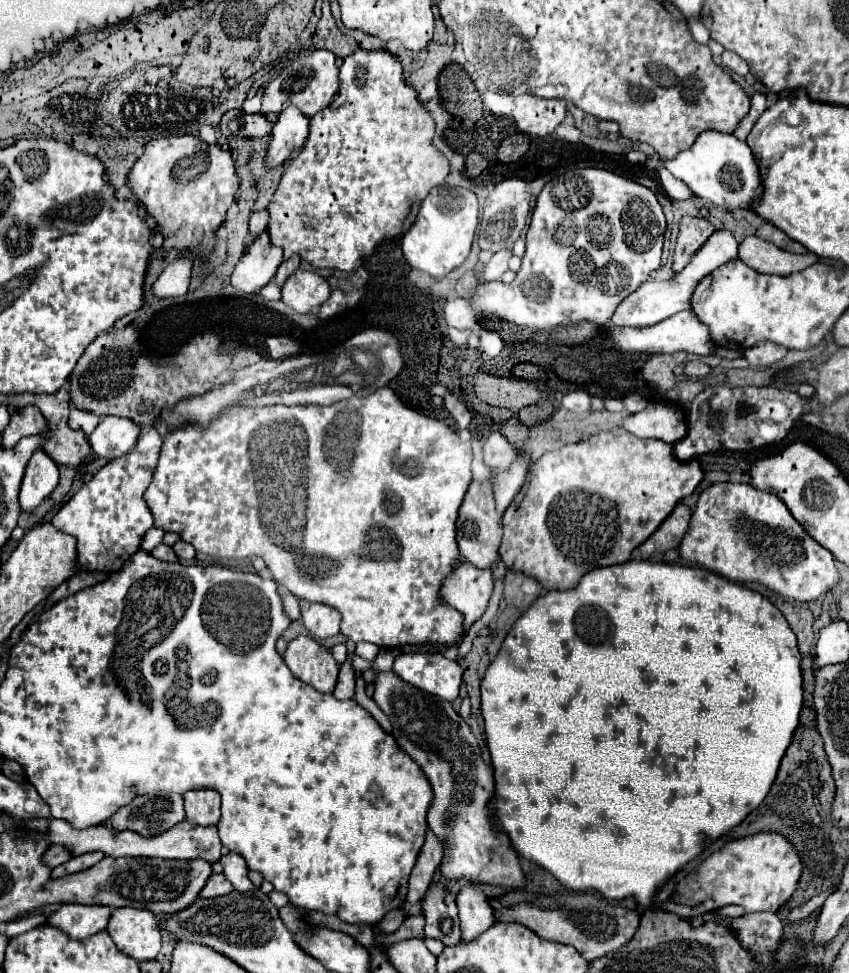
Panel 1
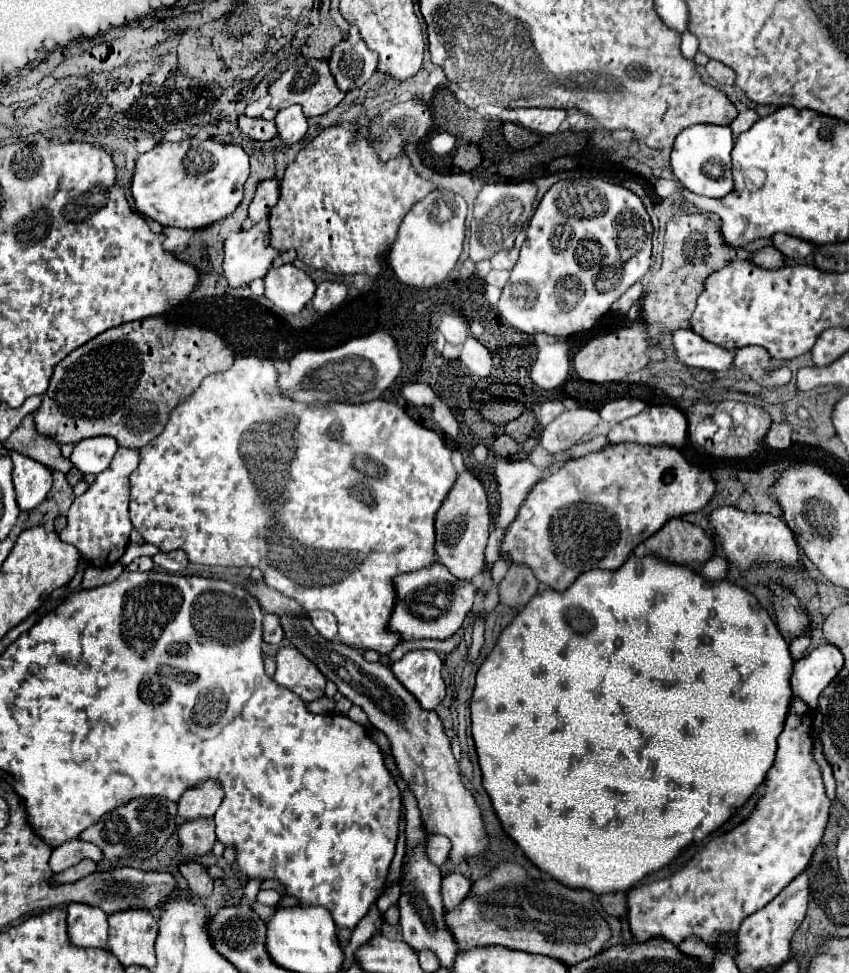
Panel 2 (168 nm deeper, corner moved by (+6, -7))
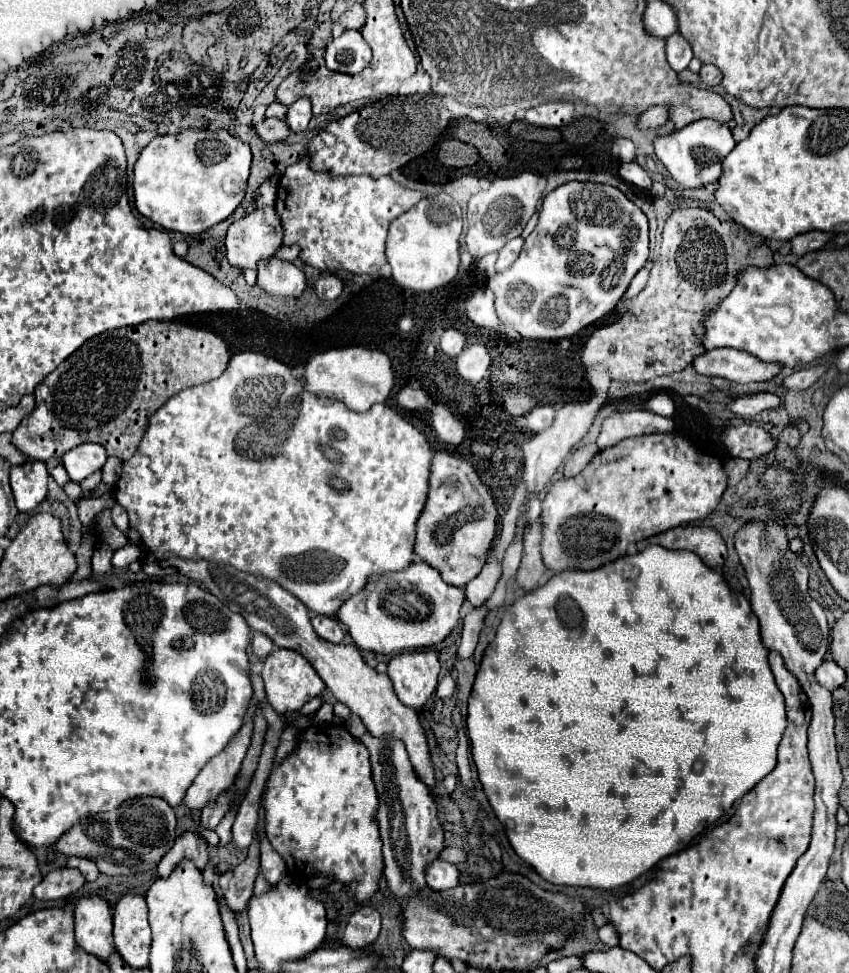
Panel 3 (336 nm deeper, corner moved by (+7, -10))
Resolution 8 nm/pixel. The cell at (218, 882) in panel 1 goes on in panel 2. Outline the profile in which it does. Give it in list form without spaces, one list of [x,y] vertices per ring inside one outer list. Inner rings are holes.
[[[190,860],[178,864],[178,870],[188,880],[190,894],[194,898],[208,898],[212,894],[214,880],[208,876],[208,868],[204,864],[200,864],[198,860]]]

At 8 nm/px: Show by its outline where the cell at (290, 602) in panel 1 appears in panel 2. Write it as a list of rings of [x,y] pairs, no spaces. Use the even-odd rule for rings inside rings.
[[[264,614],[264,622],[262,622],[262,640],[268,644],[280,644],[284,638],[284,632],[280,628],[278,616],[274,614]]]

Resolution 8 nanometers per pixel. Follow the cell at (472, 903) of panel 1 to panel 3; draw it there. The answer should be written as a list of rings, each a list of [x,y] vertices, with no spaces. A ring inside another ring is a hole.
[[[435,859],[427,867],[427,885],[433,891],[457,887],[459,885],[459,869],[457,869],[457,865],[441,861],[441,859]]]

